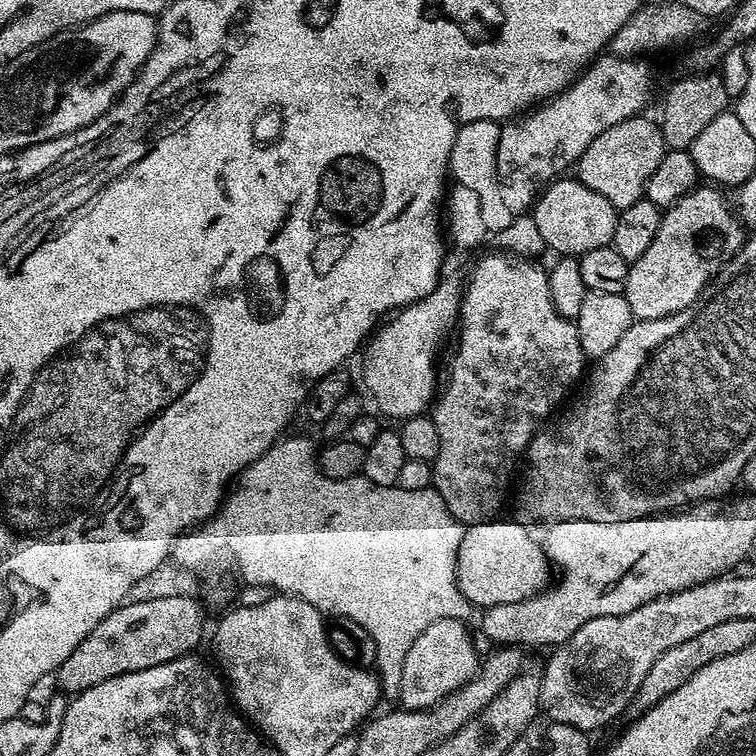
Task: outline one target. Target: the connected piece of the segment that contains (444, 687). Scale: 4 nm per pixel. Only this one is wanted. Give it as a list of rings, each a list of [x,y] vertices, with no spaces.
[[[440,618],[438,622],[426,626],[422,634],[418,634],[414,646],[406,650],[406,662],[402,662],[402,686],[398,700],[404,703],[401,705],[405,709],[431,708],[476,679],[482,660],[472,645],[472,632],[468,626],[462,620]]]

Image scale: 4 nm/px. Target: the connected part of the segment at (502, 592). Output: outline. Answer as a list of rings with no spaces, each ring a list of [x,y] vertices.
[[[493,518],[482,524],[469,524],[462,534],[456,559],[458,590],[469,604],[480,610],[522,602],[549,587],[550,561],[544,554],[544,545],[527,532],[523,523]]]

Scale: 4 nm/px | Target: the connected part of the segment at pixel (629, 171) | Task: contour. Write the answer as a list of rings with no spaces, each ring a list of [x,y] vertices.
[[[644,114],[632,116],[626,122],[618,122],[618,126],[610,126],[606,134],[598,134],[574,165],[578,179],[594,190],[594,194],[602,194],[618,210],[645,199],[646,182],[658,170],[658,162],[662,162],[666,151],[659,123],[646,117]]]

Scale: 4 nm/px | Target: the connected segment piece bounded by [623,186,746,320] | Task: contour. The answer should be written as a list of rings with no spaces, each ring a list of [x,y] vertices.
[[[704,187],[708,188],[693,188],[661,215],[654,242],[650,242],[642,258],[629,263],[623,294],[636,320],[666,318],[692,307],[709,287],[708,279],[720,259],[744,247],[746,229],[731,203],[720,193],[723,191],[719,187]]]

